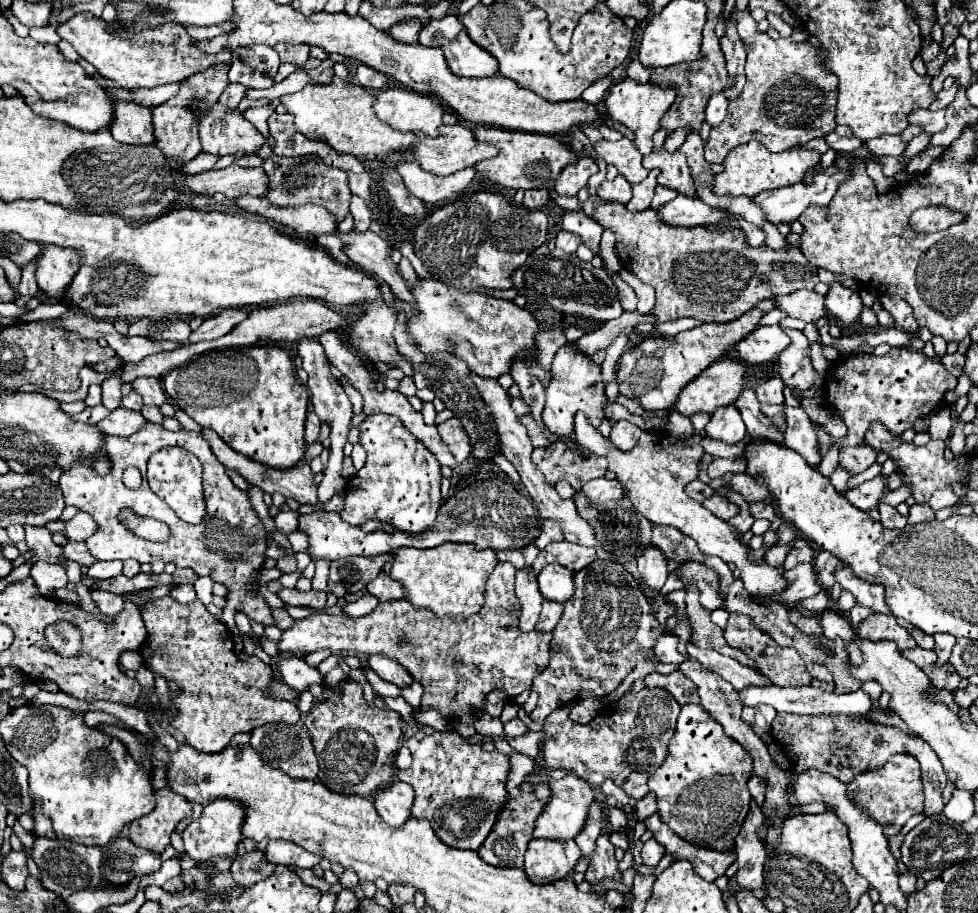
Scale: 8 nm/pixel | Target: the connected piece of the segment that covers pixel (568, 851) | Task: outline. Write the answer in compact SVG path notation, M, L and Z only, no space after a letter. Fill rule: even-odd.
M531 839L525 853L525 873L535 885L555 883L571 875L581 859L581 849L575 841L541 841Z

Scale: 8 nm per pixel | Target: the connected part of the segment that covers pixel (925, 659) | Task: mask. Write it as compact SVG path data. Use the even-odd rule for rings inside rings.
M915 647L915 649L909 649L909 651L903 651L903 657L913 661L915 665L919 667L925 667L925 665L933 665L937 661L937 655L935 651L925 651L921 647Z

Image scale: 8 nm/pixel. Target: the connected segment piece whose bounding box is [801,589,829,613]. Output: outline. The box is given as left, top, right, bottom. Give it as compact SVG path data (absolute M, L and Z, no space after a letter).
M823 589L819 595L809 597L809 599L803 599L801 603L803 603L805 609L815 611L815 613L821 613L825 609L825 605L829 605L829 593L827 593L827 589Z

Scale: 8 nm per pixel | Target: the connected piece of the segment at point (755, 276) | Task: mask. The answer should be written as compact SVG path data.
M599 203L591 215L601 227L611 229L615 233L615 247L619 261L625 263L625 267L635 273L643 283L651 285L657 293L657 303L653 309L653 315L659 323L691 317L701 323L727 323L743 313L747 313L751 307L755 307L763 299L773 299L779 295L789 295L799 289L815 289L819 283L817 267L809 265L801 249L787 243L787 247L775 251L767 245L751 247L745 241L745 233L741 229L725 229L725 233L713 233L713 229L703 227L671 227L665 225L655 209L645 211L629 211L623 203Z

